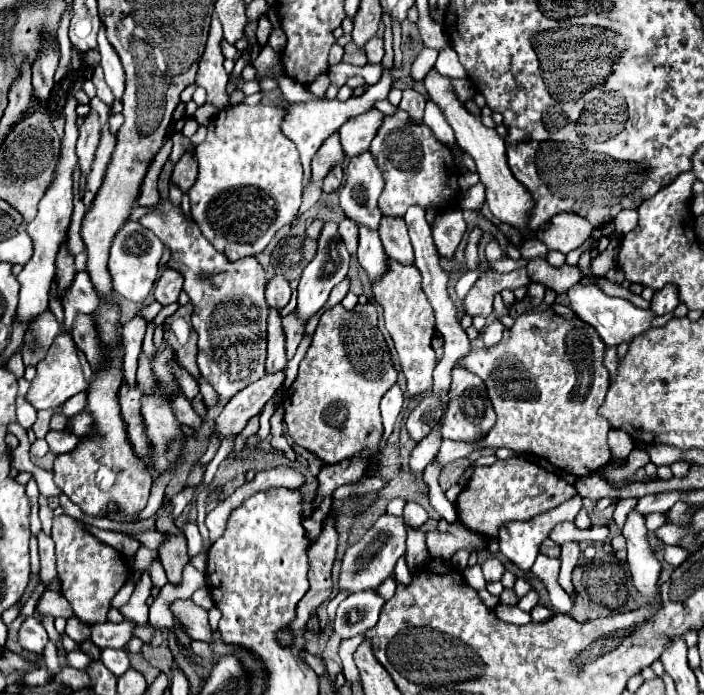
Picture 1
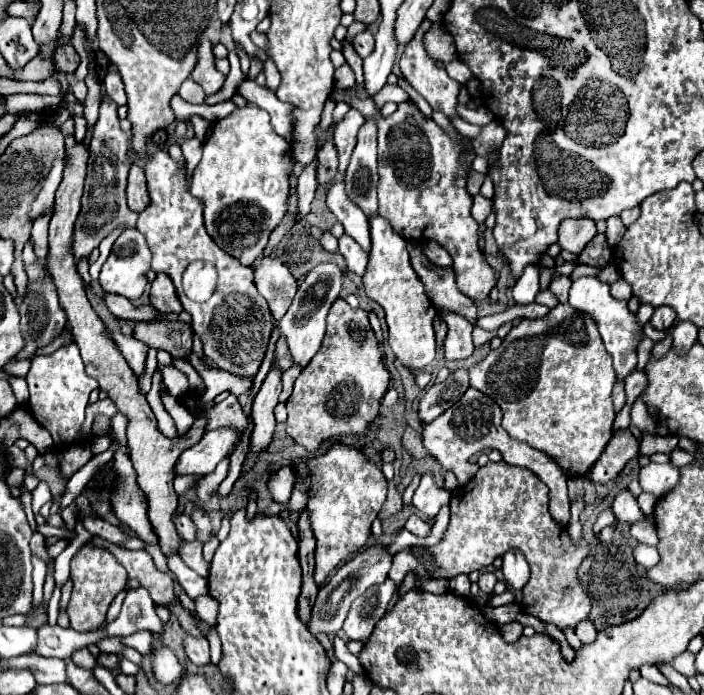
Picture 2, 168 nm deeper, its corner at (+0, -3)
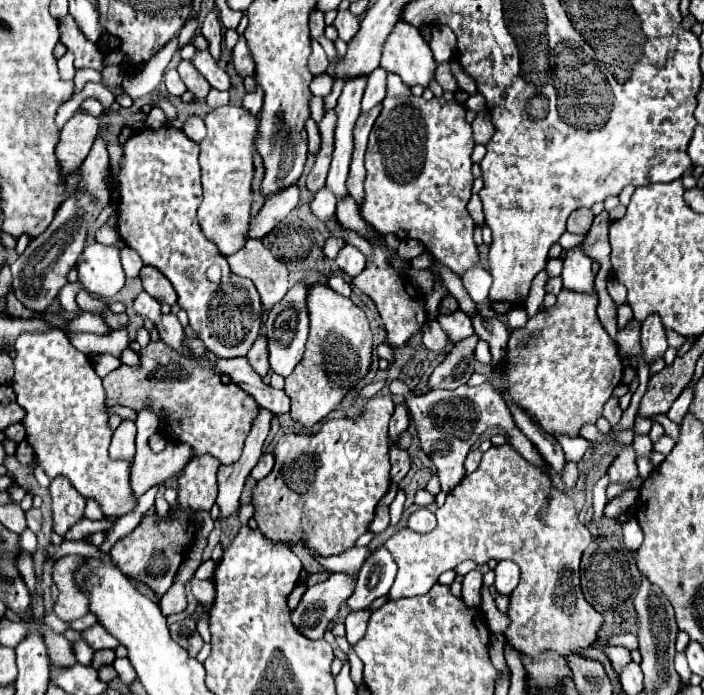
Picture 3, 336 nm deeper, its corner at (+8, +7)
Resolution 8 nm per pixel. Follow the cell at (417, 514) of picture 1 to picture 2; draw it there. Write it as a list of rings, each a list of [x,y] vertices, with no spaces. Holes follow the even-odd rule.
[[[412,514],[410,518],[408,518],[408,522],[406,522],[406,530],[408,532],[412,532],[412,534],[416,534],[416,536],[420,536],[420,538],[424,538],[424,536],[428,536],[430,534],[430,524],[428,522],[424,522],[422,518],[418,518],[416,514]]]

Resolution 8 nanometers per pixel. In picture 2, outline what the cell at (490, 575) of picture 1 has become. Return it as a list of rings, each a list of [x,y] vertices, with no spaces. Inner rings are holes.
[[[484,572],[484,574],[480,574],[478,586],[480,586],[480,590],[482,590],[484,594],[492,594],[494,584],[496,584],[496,576],[494,576],[492,572]]]

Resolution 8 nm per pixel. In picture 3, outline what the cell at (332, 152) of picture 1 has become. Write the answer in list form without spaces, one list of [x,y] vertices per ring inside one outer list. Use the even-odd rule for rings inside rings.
[[[292,184],[292,188],[282,188],[276,196],[270,196],[262,206],[260,214],[252,220],[248,230],[248,238],[264,238],[282,218],[286,218],[300,202],[300,188]]]

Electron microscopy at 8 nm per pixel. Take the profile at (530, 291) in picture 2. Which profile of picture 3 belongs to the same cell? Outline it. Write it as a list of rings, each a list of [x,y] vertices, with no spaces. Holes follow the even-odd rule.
[[[514,304],[514,306],[506,312],[506,322],[508,322],[510,328],[520,328],[520,326],[526,324],[526,320],[528,320],[528,316],[526,316],[526,310],[524,310],[522,304]]]

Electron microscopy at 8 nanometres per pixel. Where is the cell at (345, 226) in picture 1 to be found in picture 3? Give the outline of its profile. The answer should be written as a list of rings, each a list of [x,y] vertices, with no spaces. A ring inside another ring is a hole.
[[[344,244],[344,246],[340,248],[338,256],[336,256],[336,264],[338,264],[338,268],[340,268],[342,272],[346,272],[348,276],[354,278],[356,274],[362,272],[362,268],[364,268],[364,264],[366,264],[366,258],[364,258],[364,254],[362,254],[356,246]]]

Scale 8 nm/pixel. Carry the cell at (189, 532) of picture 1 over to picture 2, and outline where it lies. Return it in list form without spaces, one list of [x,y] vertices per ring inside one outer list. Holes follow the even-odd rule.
[[[178,514],[174,518],[174,526],[184,540],[196,540],[196,528],[194,528],[194,522],[188,514]]]

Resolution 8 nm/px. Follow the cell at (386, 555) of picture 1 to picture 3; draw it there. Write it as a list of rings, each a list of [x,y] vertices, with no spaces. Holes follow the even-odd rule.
[[[332,572],[326,582],[310,586],[304,592],[298,608],[292,612],[294,626],[312,640],[322,638],[326,626],[333,621],[338,608],[352,596],[354,580],[354,574]]]

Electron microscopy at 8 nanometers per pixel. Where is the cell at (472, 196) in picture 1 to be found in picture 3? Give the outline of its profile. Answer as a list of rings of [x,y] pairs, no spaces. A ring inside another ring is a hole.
[[[472,194],[470,202],[468,202],[468,212],[470,212],[470,216],[474,218],[474,222],[476,222],[476,224],[482,224],[482,222],[484,222],[484,214],[482,214],[482,202],[480,202],[478,194]]]

